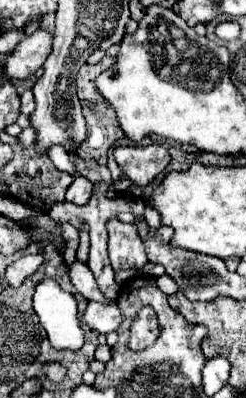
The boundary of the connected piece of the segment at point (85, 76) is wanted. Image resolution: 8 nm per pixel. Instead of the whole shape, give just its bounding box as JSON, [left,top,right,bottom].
[77,56,123,160]

